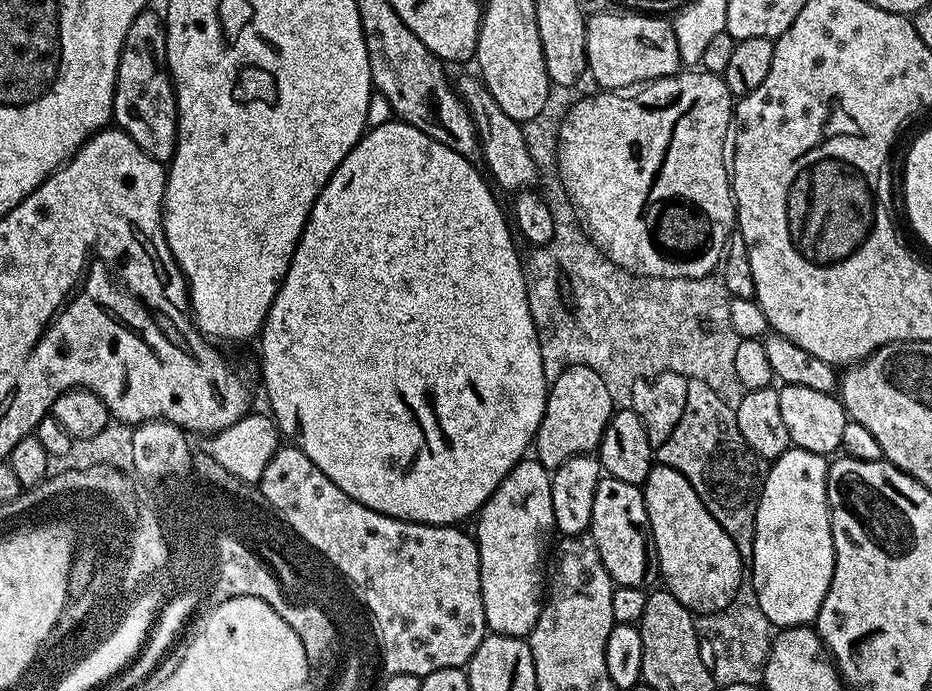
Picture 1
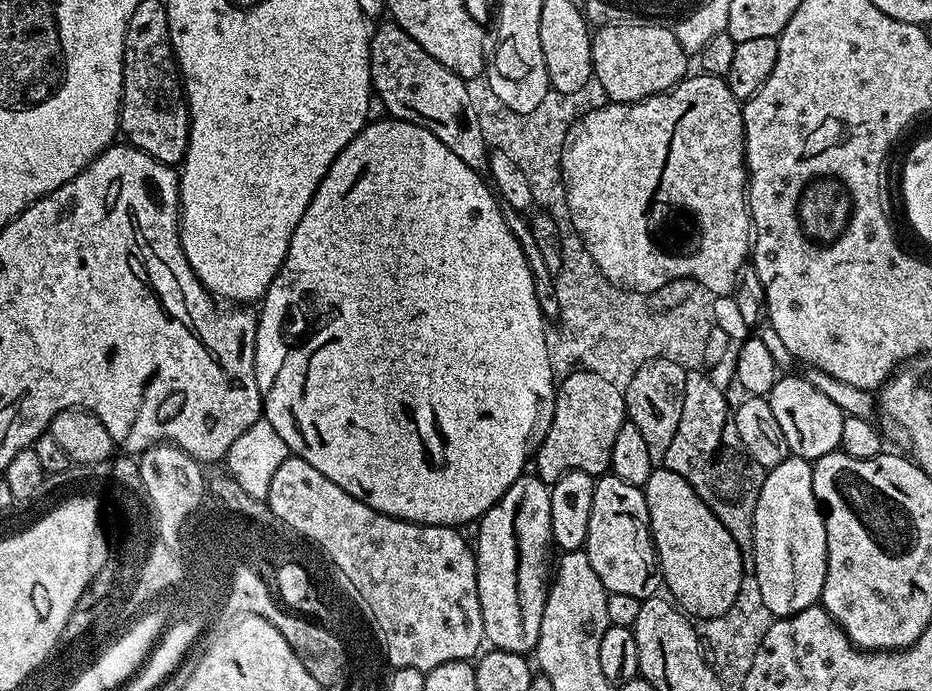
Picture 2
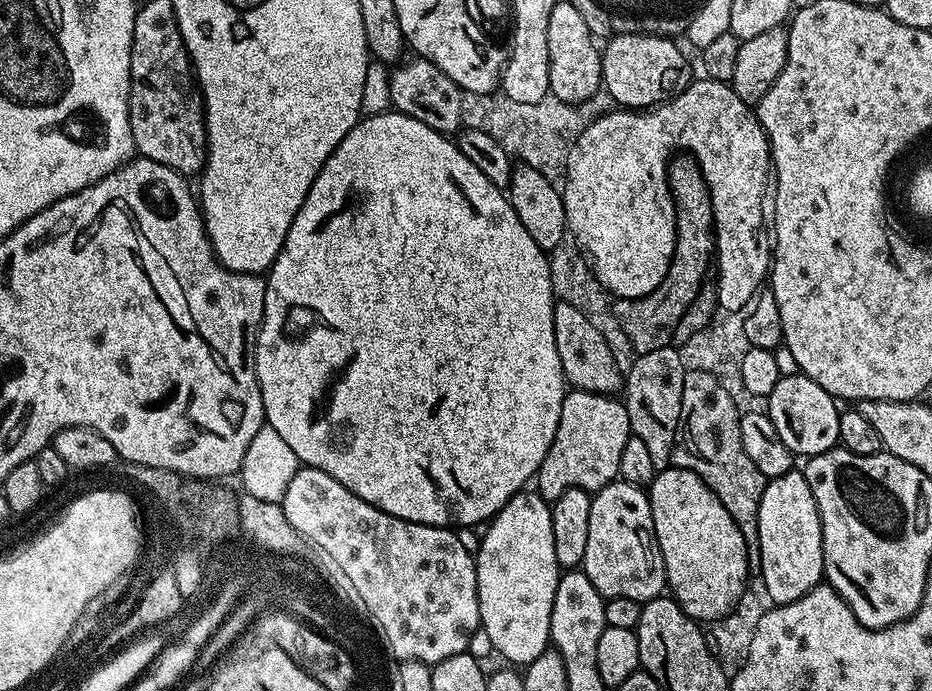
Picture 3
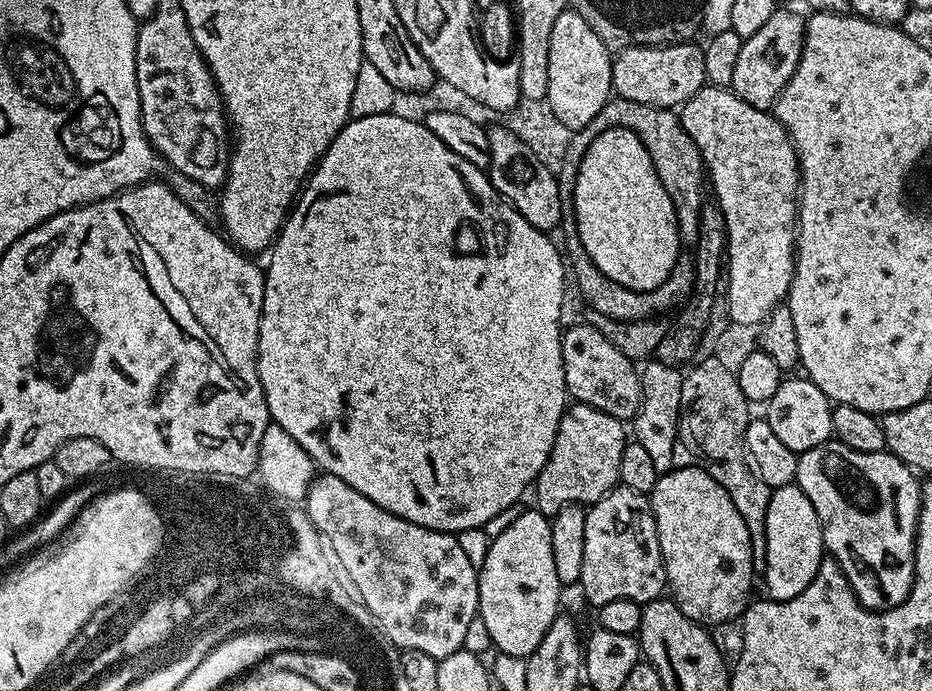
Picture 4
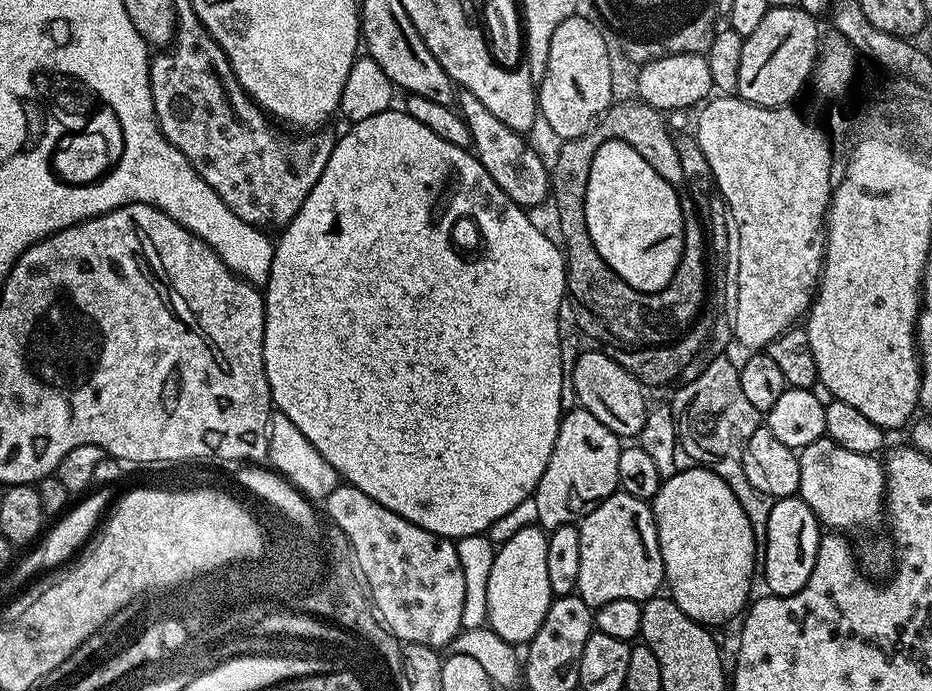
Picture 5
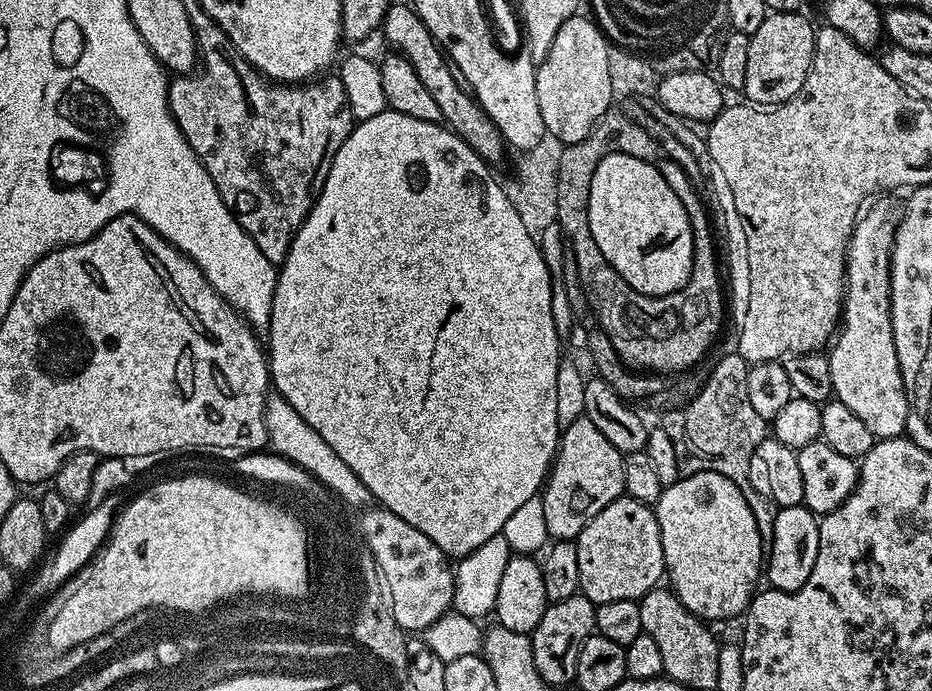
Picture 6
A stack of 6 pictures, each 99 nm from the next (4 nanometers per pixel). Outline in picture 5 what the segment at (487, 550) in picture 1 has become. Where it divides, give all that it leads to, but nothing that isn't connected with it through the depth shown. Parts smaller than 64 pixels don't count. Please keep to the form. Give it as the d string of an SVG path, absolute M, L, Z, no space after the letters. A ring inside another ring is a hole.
M531 526L519 530L495 549L496 557L490 567L490 583L486 586L486 624L496 631L498 638L513 646L527 646L532 641L554 599L549 571L546 570L548 537L549 533L545 529Z

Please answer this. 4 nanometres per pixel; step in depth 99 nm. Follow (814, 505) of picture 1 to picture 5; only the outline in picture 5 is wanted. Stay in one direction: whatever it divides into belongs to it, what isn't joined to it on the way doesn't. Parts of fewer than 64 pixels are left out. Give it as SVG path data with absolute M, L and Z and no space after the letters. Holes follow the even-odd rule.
M799 495L785 496L775 501L773 510L770 512L770 522L766 525L766 546L762 550L762 567L766 572L766 579L773 591L773 596L792 596L806 586L806 582L814 570L821 535L820 521Z

